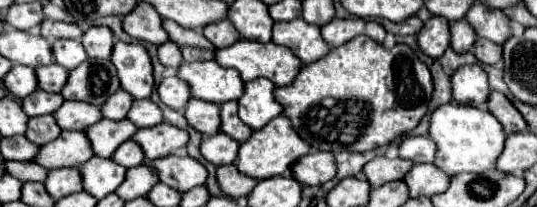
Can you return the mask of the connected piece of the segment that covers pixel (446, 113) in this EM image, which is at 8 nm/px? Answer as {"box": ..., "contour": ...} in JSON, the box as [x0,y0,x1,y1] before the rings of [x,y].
{"box":[428,103,506,177],"contour":[[[446,103],[432,111],[428,135],[436,143],[434,165],[440,167],[440,171],[444,171],[450,177],[464,171],[484,173],[488,169],[494,169],[506,139],[504,129],[490,111],[470,105],[458,105],[458,103]]]}

